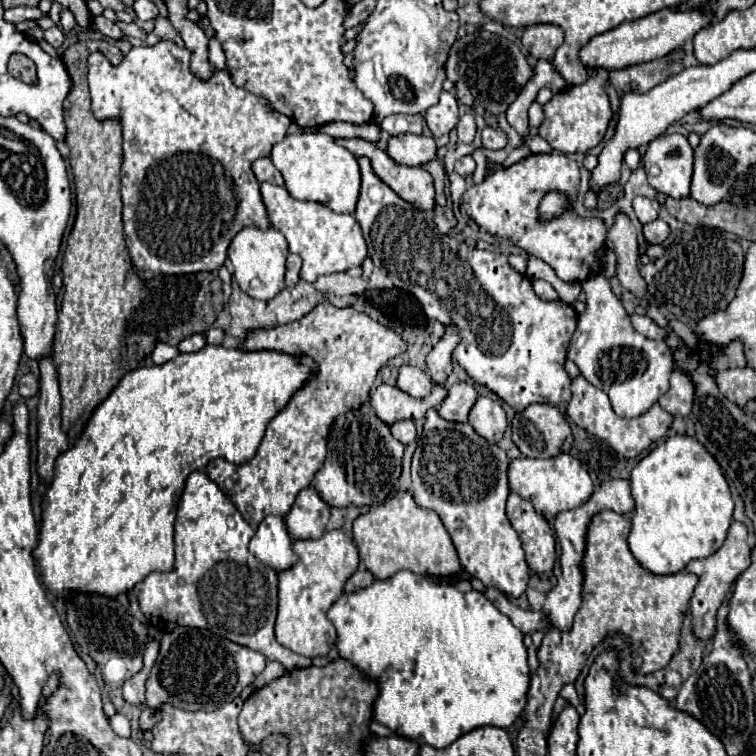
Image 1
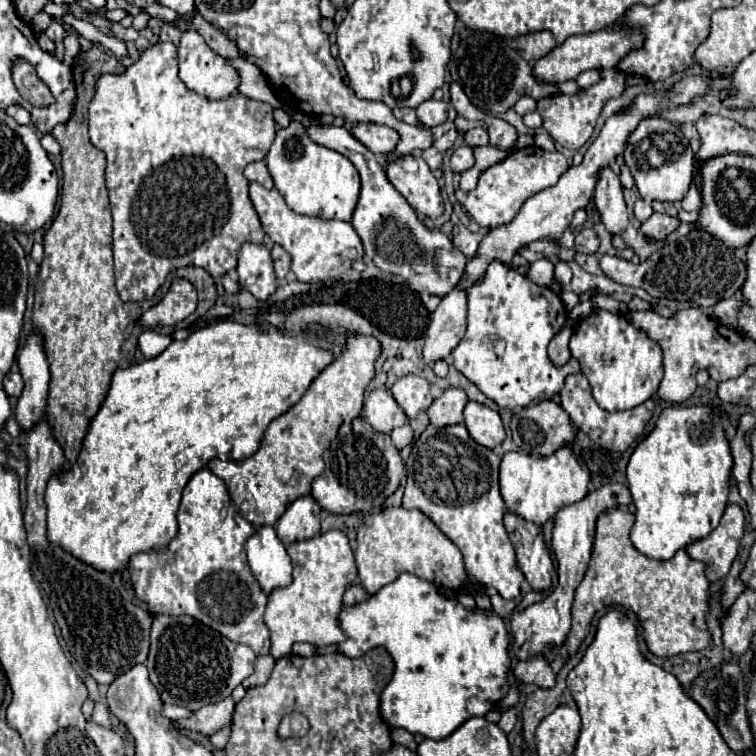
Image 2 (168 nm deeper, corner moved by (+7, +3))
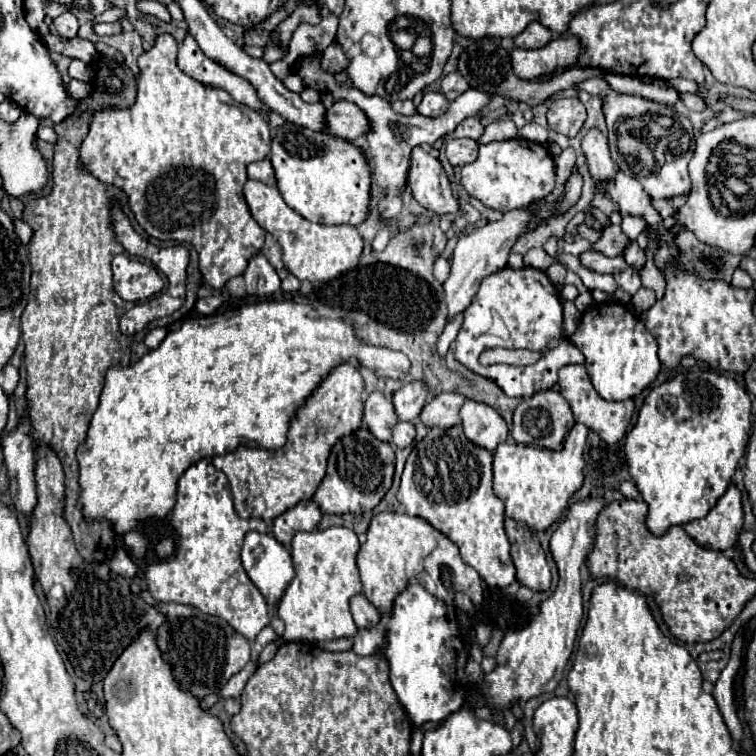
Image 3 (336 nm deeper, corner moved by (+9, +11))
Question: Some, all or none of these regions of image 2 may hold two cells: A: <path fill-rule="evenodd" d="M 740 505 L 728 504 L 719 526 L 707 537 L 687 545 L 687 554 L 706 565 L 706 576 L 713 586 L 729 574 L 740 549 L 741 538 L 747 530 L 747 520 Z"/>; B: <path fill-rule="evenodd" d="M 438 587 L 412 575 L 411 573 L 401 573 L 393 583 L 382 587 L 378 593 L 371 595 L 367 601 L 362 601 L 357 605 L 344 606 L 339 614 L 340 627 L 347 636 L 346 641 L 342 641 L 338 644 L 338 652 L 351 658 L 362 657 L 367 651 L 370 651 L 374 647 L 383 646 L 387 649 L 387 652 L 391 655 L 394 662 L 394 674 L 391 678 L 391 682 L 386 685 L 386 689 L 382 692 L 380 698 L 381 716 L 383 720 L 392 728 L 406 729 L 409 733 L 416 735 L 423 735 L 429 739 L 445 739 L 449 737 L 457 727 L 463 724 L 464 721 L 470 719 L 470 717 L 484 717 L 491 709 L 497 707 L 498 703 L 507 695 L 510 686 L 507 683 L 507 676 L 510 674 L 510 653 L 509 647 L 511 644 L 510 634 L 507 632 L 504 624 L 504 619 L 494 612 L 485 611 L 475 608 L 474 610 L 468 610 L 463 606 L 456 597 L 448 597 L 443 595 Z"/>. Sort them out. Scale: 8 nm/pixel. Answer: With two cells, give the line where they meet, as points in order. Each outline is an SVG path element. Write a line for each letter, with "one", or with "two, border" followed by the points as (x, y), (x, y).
A: one
B: one

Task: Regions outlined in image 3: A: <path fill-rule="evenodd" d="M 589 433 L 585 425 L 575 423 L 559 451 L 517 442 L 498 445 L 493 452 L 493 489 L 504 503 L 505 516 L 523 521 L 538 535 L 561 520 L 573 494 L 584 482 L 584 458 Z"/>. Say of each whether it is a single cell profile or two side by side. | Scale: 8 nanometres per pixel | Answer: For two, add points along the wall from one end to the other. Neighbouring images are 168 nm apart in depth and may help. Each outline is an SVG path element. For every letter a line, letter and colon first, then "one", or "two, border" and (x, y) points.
A: one

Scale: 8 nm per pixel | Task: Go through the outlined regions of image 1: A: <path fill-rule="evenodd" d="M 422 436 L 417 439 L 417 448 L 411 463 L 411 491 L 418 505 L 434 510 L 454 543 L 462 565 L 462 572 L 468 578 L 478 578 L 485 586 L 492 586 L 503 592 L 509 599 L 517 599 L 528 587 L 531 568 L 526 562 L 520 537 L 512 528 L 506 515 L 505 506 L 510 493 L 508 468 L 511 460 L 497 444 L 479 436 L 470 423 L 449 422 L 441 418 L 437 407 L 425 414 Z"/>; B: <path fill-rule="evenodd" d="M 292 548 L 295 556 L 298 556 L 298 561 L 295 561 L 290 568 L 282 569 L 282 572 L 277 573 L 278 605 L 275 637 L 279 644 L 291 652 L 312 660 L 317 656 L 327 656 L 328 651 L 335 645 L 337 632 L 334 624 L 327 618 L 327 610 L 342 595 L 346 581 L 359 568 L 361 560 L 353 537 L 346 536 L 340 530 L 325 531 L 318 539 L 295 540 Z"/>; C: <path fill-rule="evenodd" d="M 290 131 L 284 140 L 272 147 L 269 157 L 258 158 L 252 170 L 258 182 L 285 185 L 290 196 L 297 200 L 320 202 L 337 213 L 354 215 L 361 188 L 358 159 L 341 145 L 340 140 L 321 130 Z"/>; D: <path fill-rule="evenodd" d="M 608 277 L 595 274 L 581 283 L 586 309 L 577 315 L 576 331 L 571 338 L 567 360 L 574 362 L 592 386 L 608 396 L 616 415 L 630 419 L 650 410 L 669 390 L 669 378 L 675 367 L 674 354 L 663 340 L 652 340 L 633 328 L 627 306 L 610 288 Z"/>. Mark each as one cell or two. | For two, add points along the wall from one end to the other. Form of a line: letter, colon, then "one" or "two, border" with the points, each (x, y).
A: one
B: one
C: two, border (269, 156), (273, 165), (280, 172), (283, 184)
D: one

